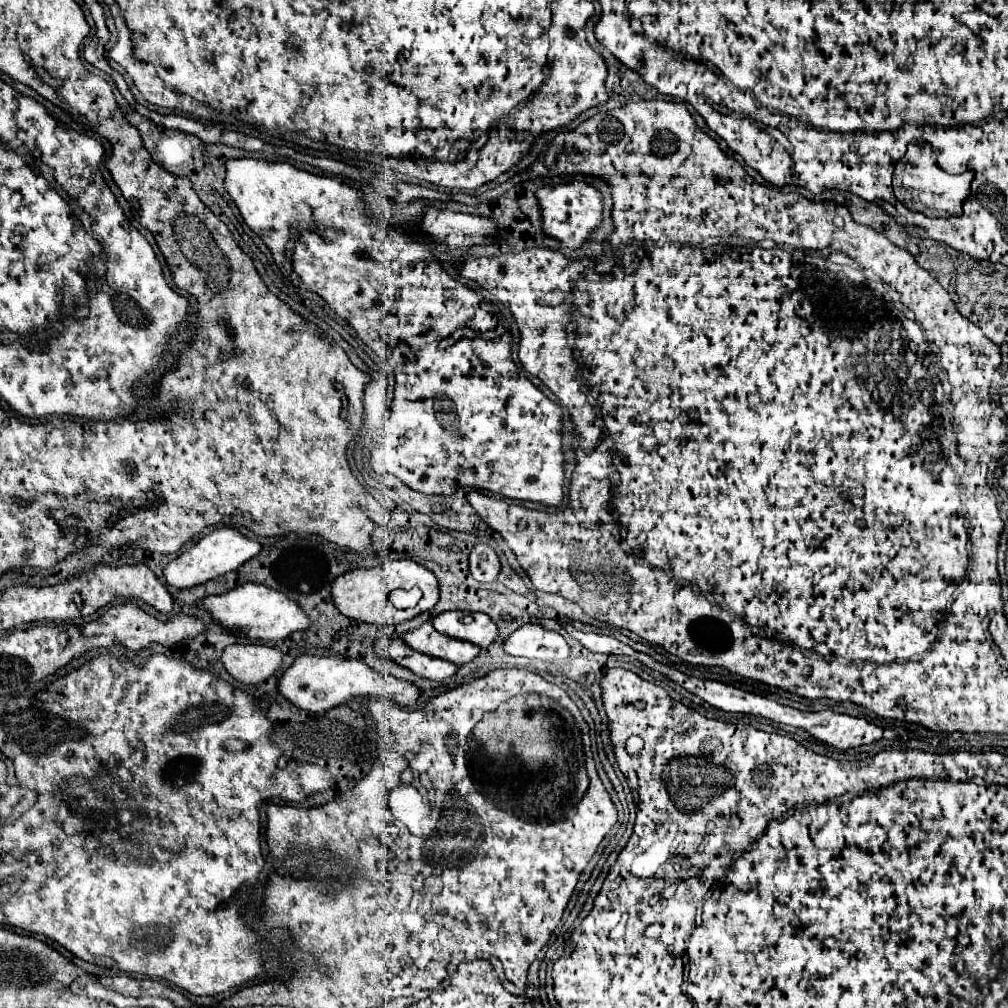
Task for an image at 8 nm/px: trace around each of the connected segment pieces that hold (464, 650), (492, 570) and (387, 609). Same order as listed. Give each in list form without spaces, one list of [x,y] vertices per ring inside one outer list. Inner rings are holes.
[[[424,623],[422,627],[408,631],[402,637],[414,651],[420,651],[430,657],[446,659],[456,665],[464,665],[474,661],[480,655],[480,647],[470,641],[458,641],[454,637],[446,637],[438,633],[430,623]]]
[[[476,545],[470,553],[470,573],[476,581],[496,581],[500,559],[490,545]]]
[[[404,559],[404,561],[392,561],[392,563],[386,563],[386,565],[378,565],[378,567],[354,569],[354,571],[348,571],[348,573],[340,575],[332,583],[332,599],[334,599],[336,607],[340,609],[340,613],[350,617],[350,619],[364,621],[364,623],[374,623],[374,625],[392,625],[392,623],[396,625],[396,623],[410,621],[412,617],[432,609],[440,599],[440,585],[438,585],[436,575],[430,569],[426,569],[424,565],[418,565],[410,559]],[[408,585],[420,587],[424,597],[414,609],[400,611],[390,603],[390,593],[394,589],[408,589]]]

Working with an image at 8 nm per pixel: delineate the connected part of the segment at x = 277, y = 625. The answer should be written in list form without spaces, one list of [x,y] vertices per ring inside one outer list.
[[[244,583],[228,593],[210,595],[202,601],[202,605],[212,613],[216,621],[222,621],[222,625],[246,635],[248,639],[278,641],[278,639],[286,639],[290,633],[306,631],[312,625],[306,611],[294,599],[266,585],[256,585],[256,583]]]

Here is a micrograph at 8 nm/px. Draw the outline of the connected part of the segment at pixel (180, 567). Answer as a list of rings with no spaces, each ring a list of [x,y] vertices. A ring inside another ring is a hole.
[[[216,527],[214,531],[204,535],[194,547],[182,551],[176,559],[172,559],[164,569],[164,579],[166,579],[168,585],[178,587],[178,589],[202,585],[210,579],[216,579],[224,573],[230,573],[230,571],[238,569],[248,559],[256,557],[260,553],[260,549],[262,549],[262,545],[258,541],[242,535],[238,529],[234,529],[234,527]]]

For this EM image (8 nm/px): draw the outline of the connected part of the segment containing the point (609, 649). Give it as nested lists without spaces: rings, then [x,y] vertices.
[[[570,623],[564,625],[564,629],[578,639],[586,649],[594,651],[594,653],[610,653],[610,655],[618,655],[618,639],[610,637],[610,635],[598,635],[598,633],[588,633],[588,631],[578,631],[574,629]]]

